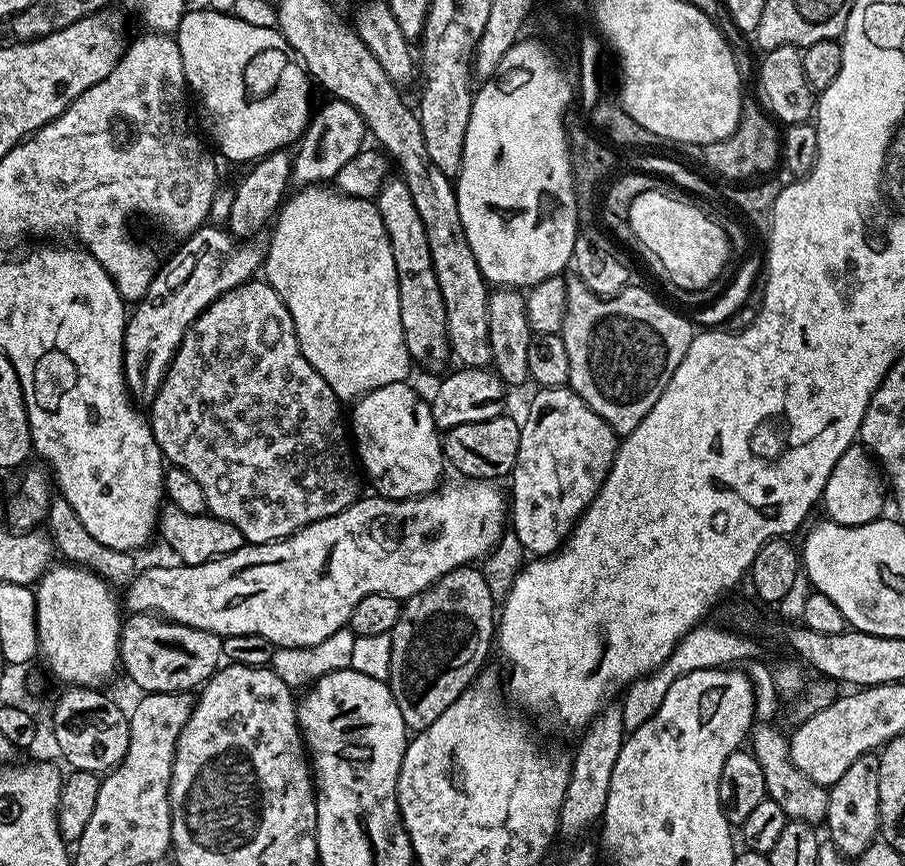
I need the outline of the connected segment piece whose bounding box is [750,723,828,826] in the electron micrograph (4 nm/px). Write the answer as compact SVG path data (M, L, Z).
M757 723L750 733L750 751L758 758L758 766L762 766L762 778L766 778L767 799L778 802L789 820L800 820L803 824L823 825L828 809L828 788L814 782L814 778L806 778L798 766L790 758L789 737L783 736L776 729L775 723Z

